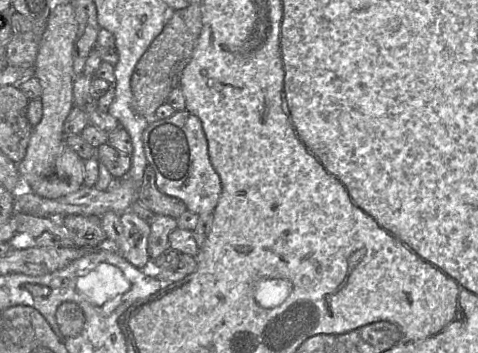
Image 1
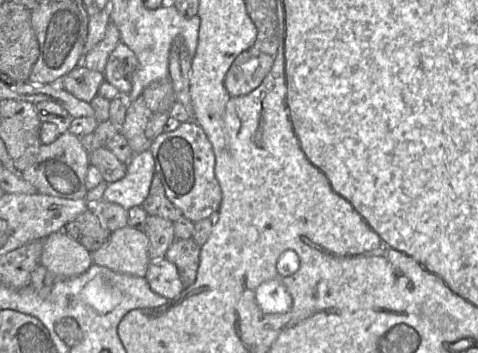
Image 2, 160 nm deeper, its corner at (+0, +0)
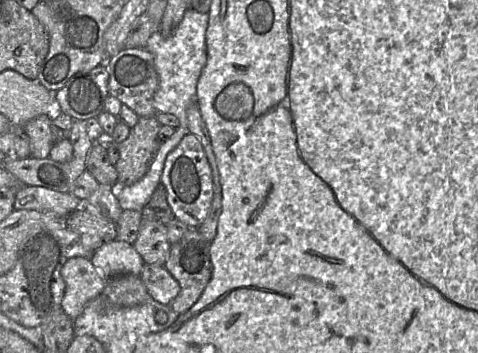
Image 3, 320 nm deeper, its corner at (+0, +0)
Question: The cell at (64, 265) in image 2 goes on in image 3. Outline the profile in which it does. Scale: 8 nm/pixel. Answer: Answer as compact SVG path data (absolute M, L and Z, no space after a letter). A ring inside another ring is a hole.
M87 257L68 259L61 268L61 276L65 282L61 307L74 320L88 302L102 294L105 278Z

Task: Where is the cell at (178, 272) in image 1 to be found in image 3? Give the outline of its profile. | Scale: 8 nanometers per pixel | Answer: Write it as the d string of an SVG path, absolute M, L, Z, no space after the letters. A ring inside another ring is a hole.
M144 263L140 278L152 298L161 304L170 304L180 292L178 281L164 265Z

